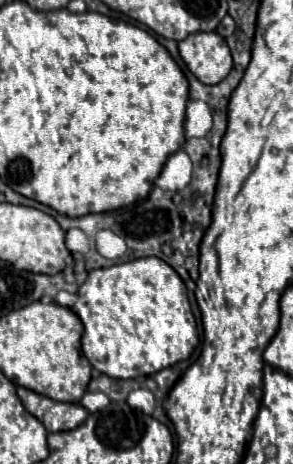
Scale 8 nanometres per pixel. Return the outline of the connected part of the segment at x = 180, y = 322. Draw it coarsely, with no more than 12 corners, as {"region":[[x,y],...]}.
{"region":[[156,256],[88,272],[84,356],[138,378],[198,346],[186,286]]}

